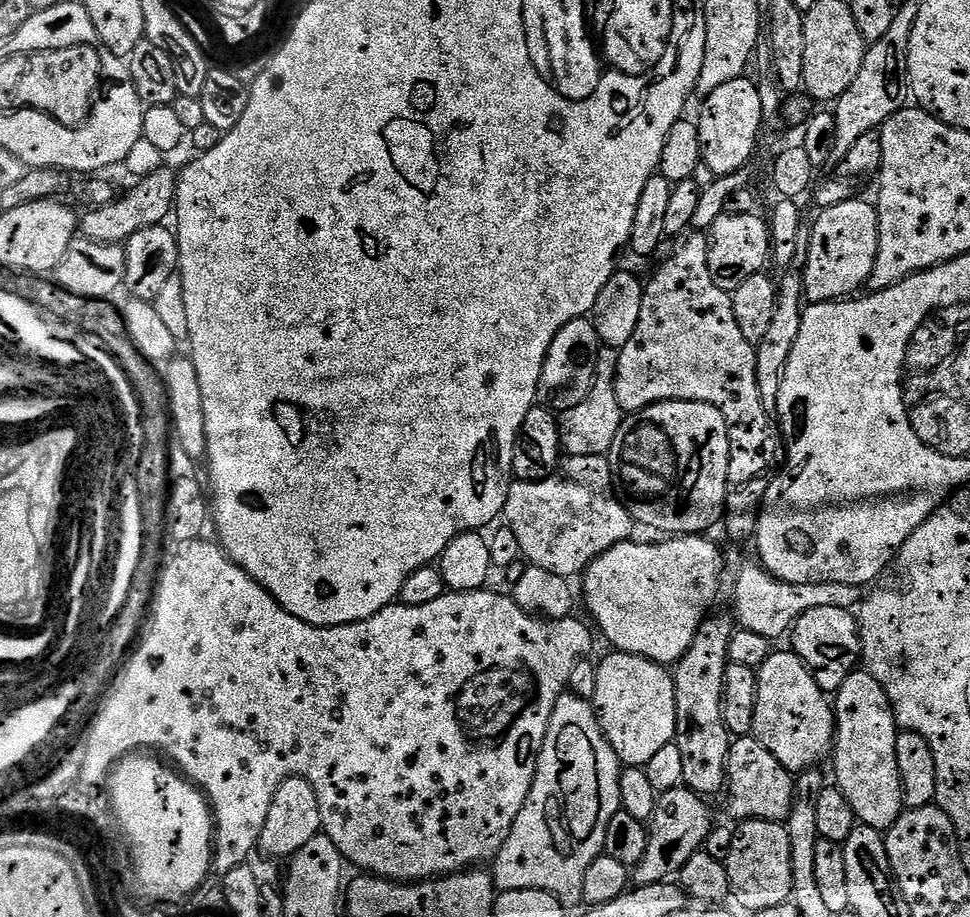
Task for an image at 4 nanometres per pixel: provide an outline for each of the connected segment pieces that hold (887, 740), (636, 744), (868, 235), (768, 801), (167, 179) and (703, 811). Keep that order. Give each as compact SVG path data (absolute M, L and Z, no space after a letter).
M857 670L850 673L846 682L842 682L840 689L834 693L834 711L835 787L843 793L855 819L863 827L881 830L893 828L906 805L896 757L898 725L888 700L888 691L867 670Z
M612 650L609 653L596 668L596 716L621 765L643 768L650 758L654 758L654 754L658 754L658 750L662 750L662 746L676 739L676 682L673 673L665 665L625 652Z
M849 198L838 206L823 209L819 215L816 225L811 225L810 228L812 237L808 247L808 262L802 268L804 294L808 304L828 304L831 300L843 300L859 293L867 285L874 270L874 262L878 258L880 223L875 207L869 201L867 204L864 200Z
M755 735L738 736L731 741L728 749L727 796L728 812L736 822L765 820L778 824L787 821L796 805L796 780L793 773L784 768L774 754L770 754Z
M165 166L154 170L154 174L135 181L136 188L132 188L124 197L113 199L110 204L92 206L85 216L78 220L78 228L83 239L97 240L103 244L123 245L138 230L146 230L146 226L158 226L165 223L173 215L176 207L176 181L177 173Z
M681 786L669 792L659 793L656 801L656 813L650 821L646 858L636 865L634 880L637 885L662 884L679 877L684 863L705 847L708 833L714 827L714 821L708 817L709 801L697 792L691 792Z

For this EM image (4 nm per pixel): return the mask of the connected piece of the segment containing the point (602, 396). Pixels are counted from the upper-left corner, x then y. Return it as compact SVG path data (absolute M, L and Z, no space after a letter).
M601 347L596 367L596 381L590 394L586 394L586 398L582 398L578 406L570 406L570 410L559 413L560 446L568 456L608 456L615 449L618 430L626 419L622 406L618 406L616 393L619 357L617 349Z

